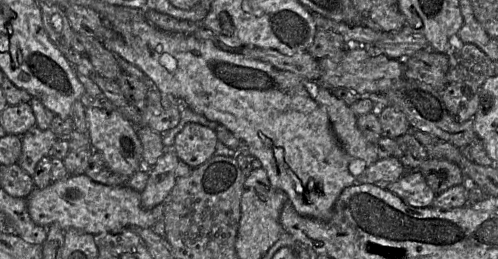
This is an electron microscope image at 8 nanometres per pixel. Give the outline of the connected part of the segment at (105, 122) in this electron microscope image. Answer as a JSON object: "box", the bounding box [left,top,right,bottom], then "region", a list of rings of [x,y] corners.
{"box":[85,108,143,177],"region":[[[99,108],[85,109],[87,134],[91,148],[102,154],[112,172],[131,177],[143,164],[143,148],[137,135],[136,126],[118,111],[105,111]]]}

